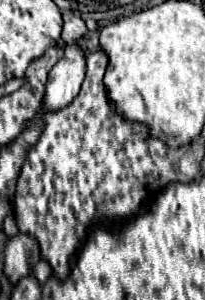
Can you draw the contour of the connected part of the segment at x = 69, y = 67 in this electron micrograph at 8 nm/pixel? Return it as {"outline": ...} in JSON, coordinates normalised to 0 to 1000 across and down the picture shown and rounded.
{"outline":[[[317,150],[307,190],[239,243],[210,370],[278,370],[298,357],[327,357],[366,330],[415,257],[415,217],[424,190],[395,150]]]}

